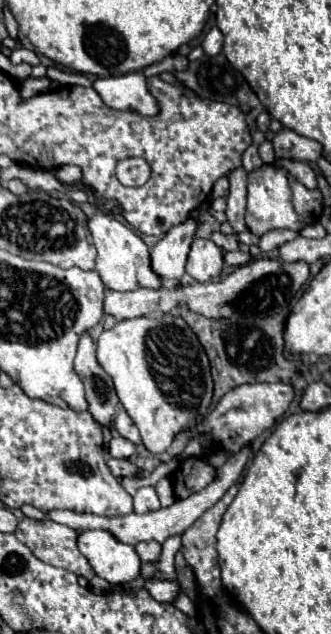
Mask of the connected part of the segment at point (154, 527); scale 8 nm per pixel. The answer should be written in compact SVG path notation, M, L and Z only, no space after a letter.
M248 445L228 457L228 461L222 465L222 469L218 469L216 473L216 479L204 487L202 491L198 493L192 493L190 497L186 499L180 499L176 501L172 507L166 507L166 509L158 509L158 511L150 511L150 513L144 513L144 515L138 515L138 513L128 513L128 515L114 515L114 517L98 517L98 515L86 515L86 513L74 513L74 511L50 511L50 519L60 523L60 525L66 525L66 527L72 527L76 531L88 531L88 529L104 529L108 533L112 533L120 543L128 543L128 545L136 545L140 541L158 541L158 543L164 543L168 537L172 535L180 535L184 533L204 511L208 511L216 501L220 501L220 497L236 483L236 479L240 477L240 473L244 471L244 465L248 461L248 455L250 455L250 449Z

